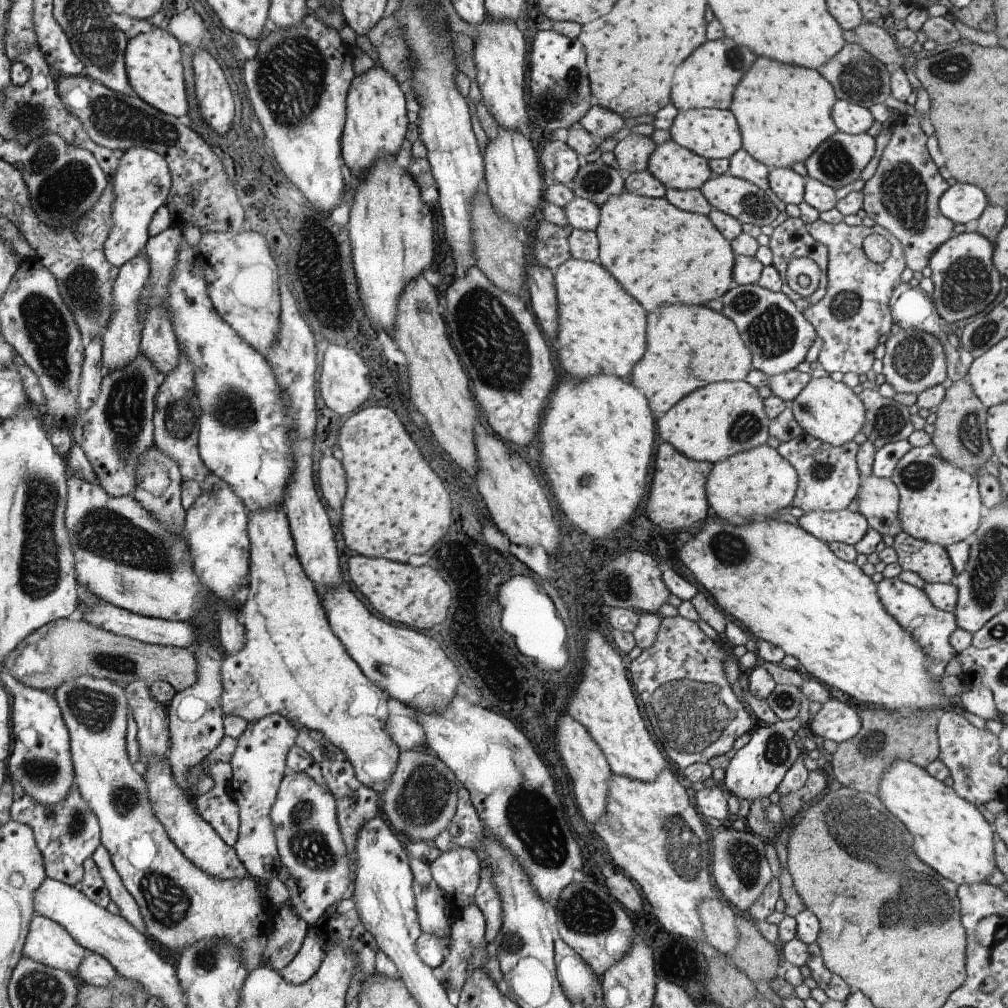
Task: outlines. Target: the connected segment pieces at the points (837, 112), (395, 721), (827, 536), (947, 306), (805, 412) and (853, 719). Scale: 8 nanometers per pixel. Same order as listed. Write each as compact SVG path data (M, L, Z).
M837 99L831 115L837 129L849 135L866 133L875 121L869 108L844 99Z
M390 715L388 732L402 752L420 748L426 744L424 729L416 720L408 716Z
M847 508L841 511L803 513L798 522L807 533L829 545L838 542L854 546L862 540L869 527L862 513L855 513Z
M976 231L950 237L932 253L927 265L932 270L934 285L931 297L938 314L946 322L958 322L986 310L1002 288L1003 276L993 263L993 244Z
M830 376L812 377L790 407L805 434L835 447L852 441L865 421L865 408L858 395L845 383L835 382Z
M830 698L816 715L811 716L806 731L811 736L818 735L824 740L830 739L841 743L854 738L860 727L858 709Z

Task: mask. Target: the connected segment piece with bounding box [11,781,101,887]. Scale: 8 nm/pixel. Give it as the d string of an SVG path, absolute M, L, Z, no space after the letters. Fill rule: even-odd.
M13 782L13 803L11 818L19 823L33 827L37 845L44 855L45 871L48 878L78 887L85 876L84 862L96 852L101 845L101 827L96 815L89 809L77 788L57 805L46 806L38 803L24 792L20 783Z

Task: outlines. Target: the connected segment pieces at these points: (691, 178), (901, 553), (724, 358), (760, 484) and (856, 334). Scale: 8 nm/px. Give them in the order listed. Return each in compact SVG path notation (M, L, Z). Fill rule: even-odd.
M675 140L657 145L650 155L647 169L667 189L699 189L714 176L709 159L680 146Z
M900 531L893 548L903 570L916 572L925 584L953 582L955 572L945 547L918 540Z
M664 304L647 313L647 347L632 369L632 384L647 398L654 418L660 418L687 394L710 383L744 381L752 368L752 353L737 326L726 315L704 305Z
M767 443L742 451L713 463L706 481L706 494L709 507L731 522L747 521L752 518L767 518L792 507L796 494L797 472L778 451Z
M819 218L808 223L807 227L812 238L826 246L829 252L827 287L824 296L820 302L803 310L806 320L815 328L817 336L822 338L823 346L817 361L822 364L822 368L826 372L854 372L854 374L862 376L872 368L872 363L874 362L874 353L872 352L878 346L880 336L890 333L891 330L893 318L891 317L888 301L892 295L892 290L902 283L901 274L907 267L903 246L891 232L888 232L880 225L866 227L864 225L850 226L843 222L830 224ZM868 235L882 235L891 242L891 255L886 262L878 264L865 255L863 240Z

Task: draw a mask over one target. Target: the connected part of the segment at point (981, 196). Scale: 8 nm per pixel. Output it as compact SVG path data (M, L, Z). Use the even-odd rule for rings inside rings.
M969 182L949 186L939 200L940 212L955 225L978 220L988 205L985 192Z

